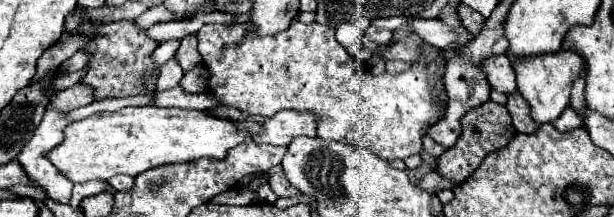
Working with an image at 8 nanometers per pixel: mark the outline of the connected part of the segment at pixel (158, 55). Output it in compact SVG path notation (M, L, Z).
M169 40L169 42L159 44L159 48L153 52L155 68L161 68L161 64L165 64L169 58L173 58L177 48L179 48L179 44L181 44L181 40Z

